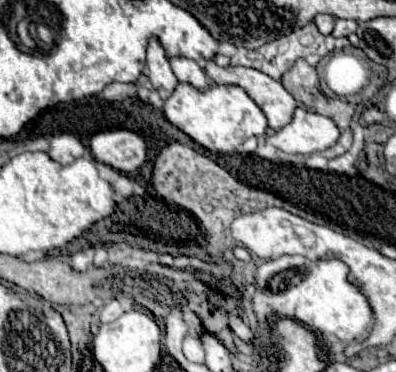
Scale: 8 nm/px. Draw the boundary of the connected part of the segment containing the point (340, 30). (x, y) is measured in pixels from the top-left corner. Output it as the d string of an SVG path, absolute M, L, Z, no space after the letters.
M336 20L336 26L332 30L332 36L334 38L340 38L340 36L348 36L356 30L356 22L354 20Z

